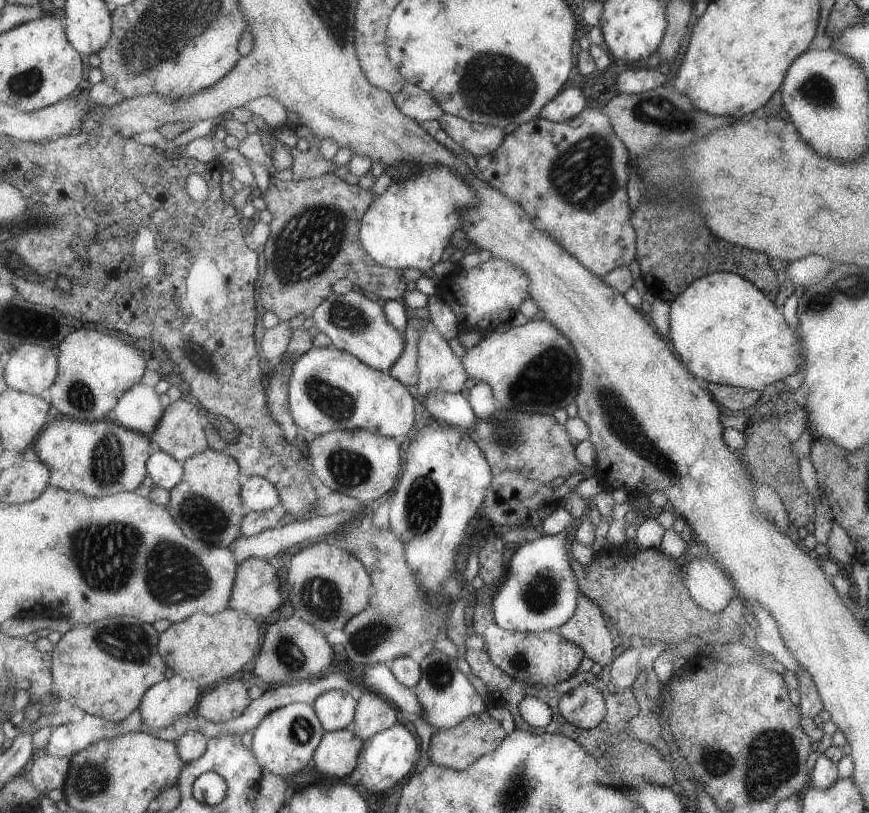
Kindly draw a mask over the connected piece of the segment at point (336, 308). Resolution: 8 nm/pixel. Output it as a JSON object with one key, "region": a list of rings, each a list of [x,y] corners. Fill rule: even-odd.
{"region":[[[355,290],[344,295],[334,292],[314,310],[311,317],[315,322],[314,331],[323,332],[337,348],[377,370],[391,370],[405,350],[404,334],[386,317],[384,306]]]}

